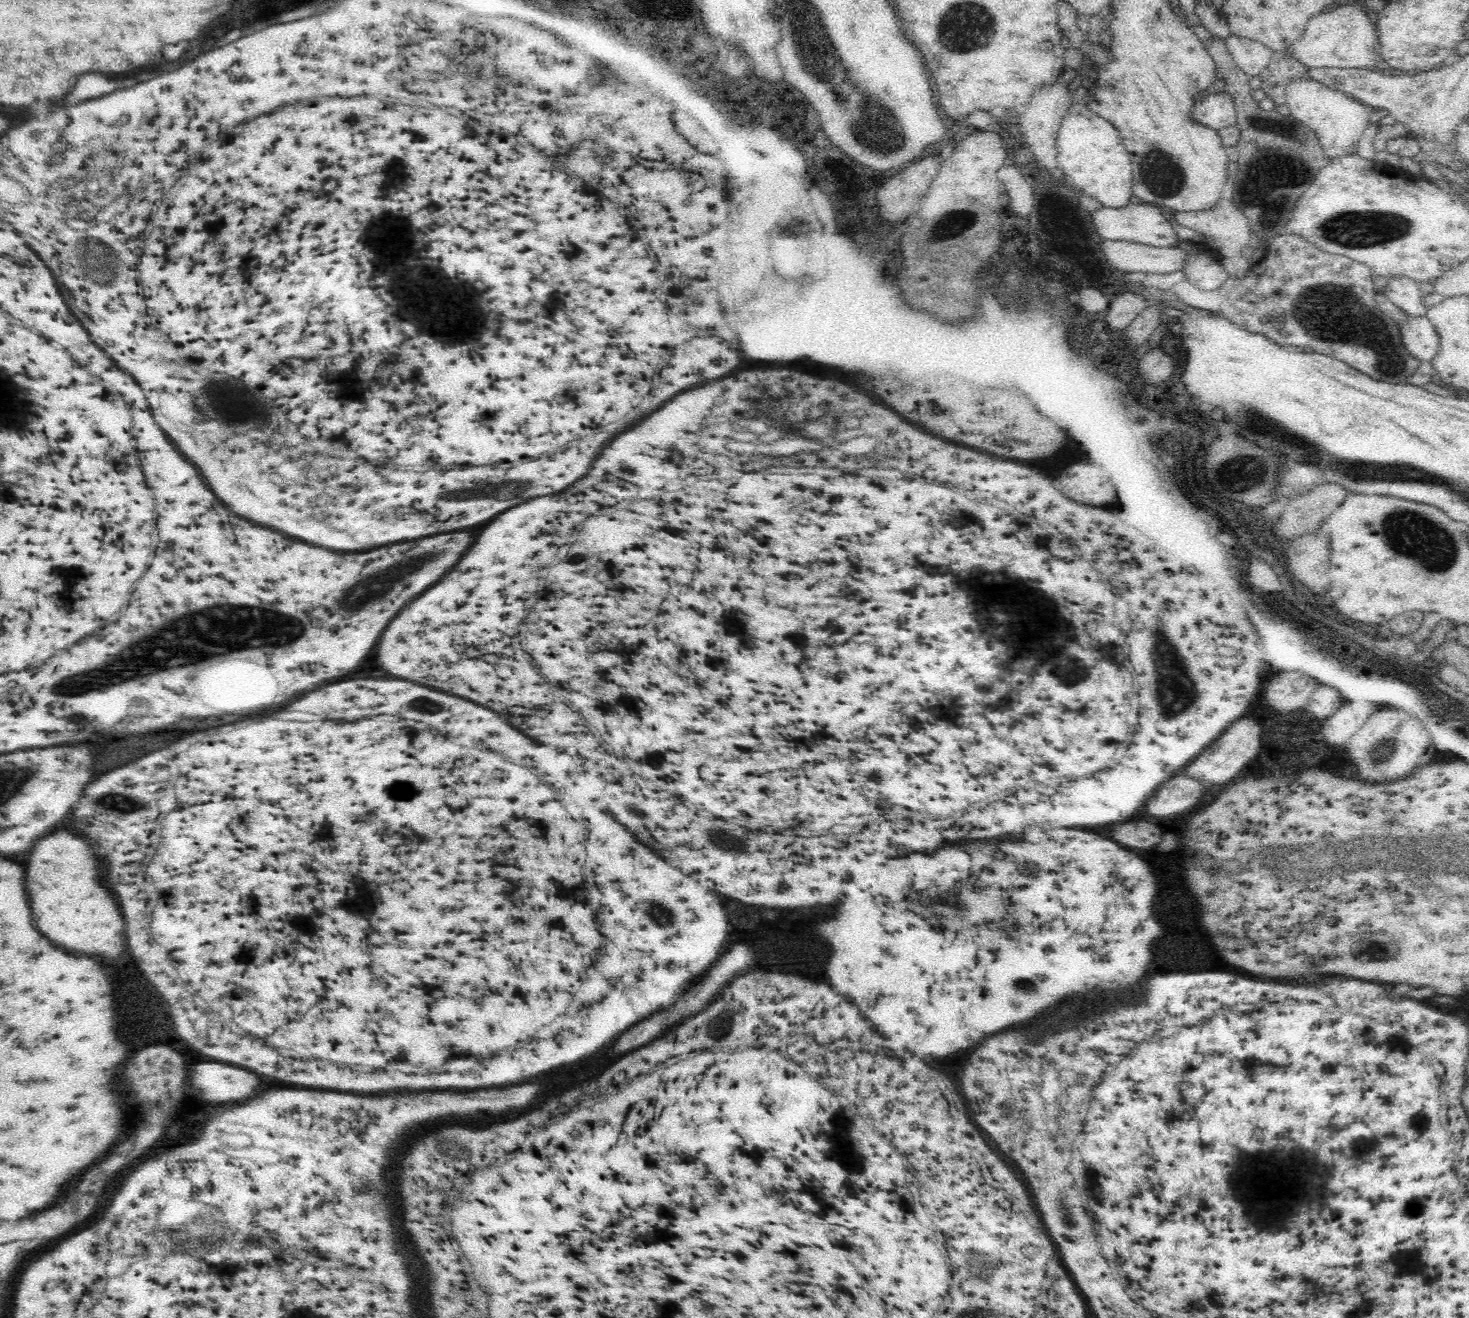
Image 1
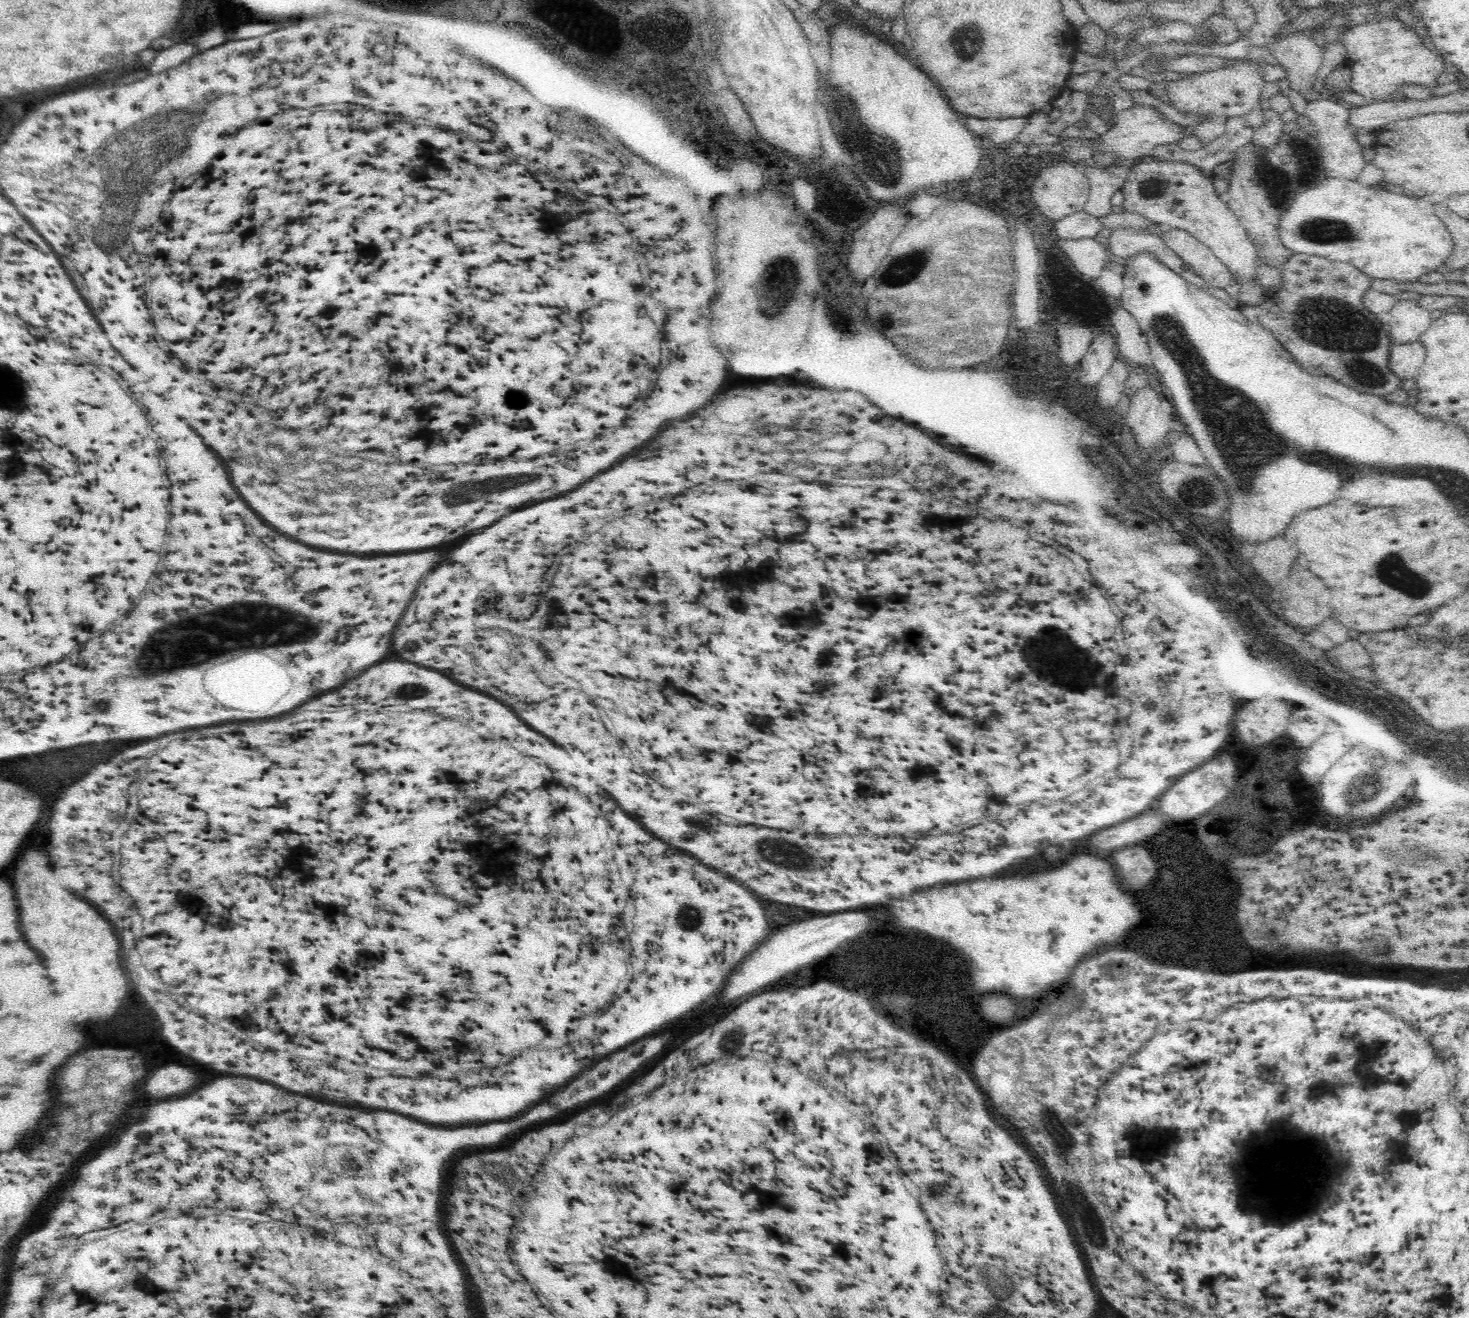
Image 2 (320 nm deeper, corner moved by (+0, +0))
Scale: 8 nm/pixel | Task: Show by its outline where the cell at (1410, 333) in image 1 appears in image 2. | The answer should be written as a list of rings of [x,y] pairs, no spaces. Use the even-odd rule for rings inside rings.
[[[1420,341],[1392,344],[1388,352],[1388,369],[1402,382],[1414,379],[1424,362],[1424,345]]]

